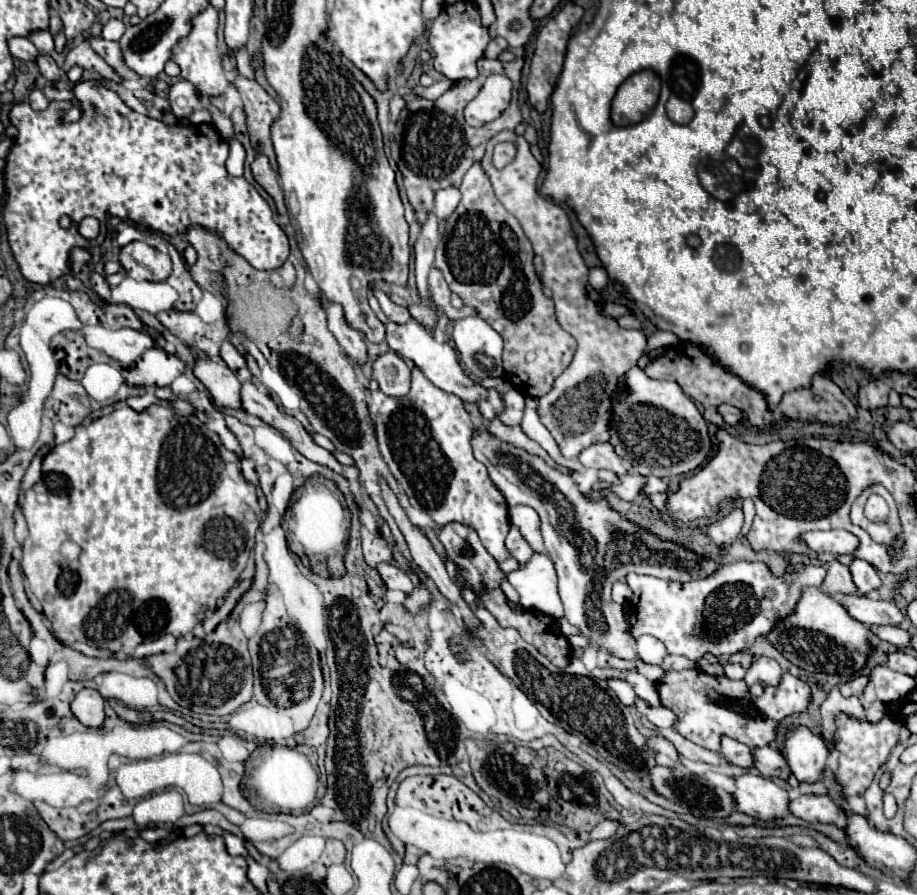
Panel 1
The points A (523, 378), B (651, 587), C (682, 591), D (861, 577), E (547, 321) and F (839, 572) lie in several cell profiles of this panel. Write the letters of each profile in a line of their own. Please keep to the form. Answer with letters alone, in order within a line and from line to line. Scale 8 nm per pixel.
A E
B C
D
F

